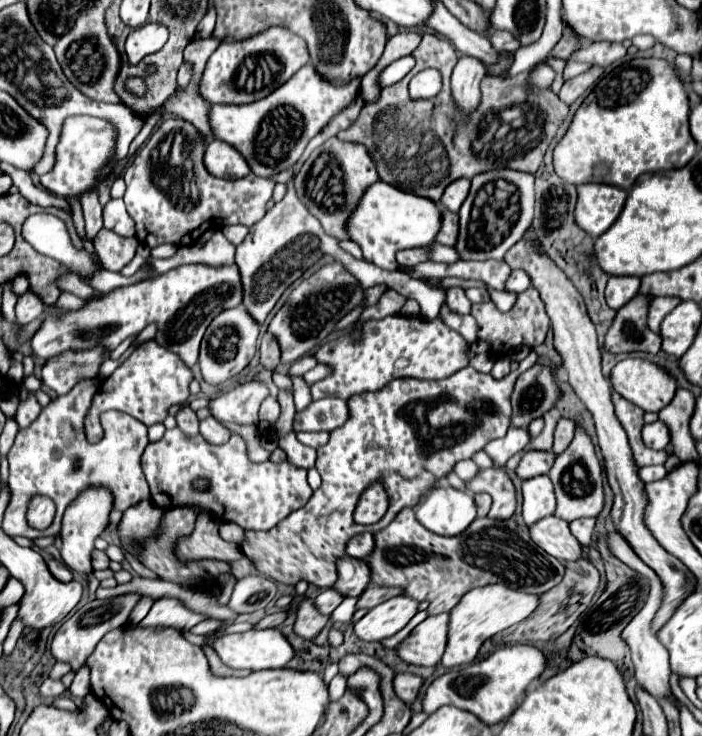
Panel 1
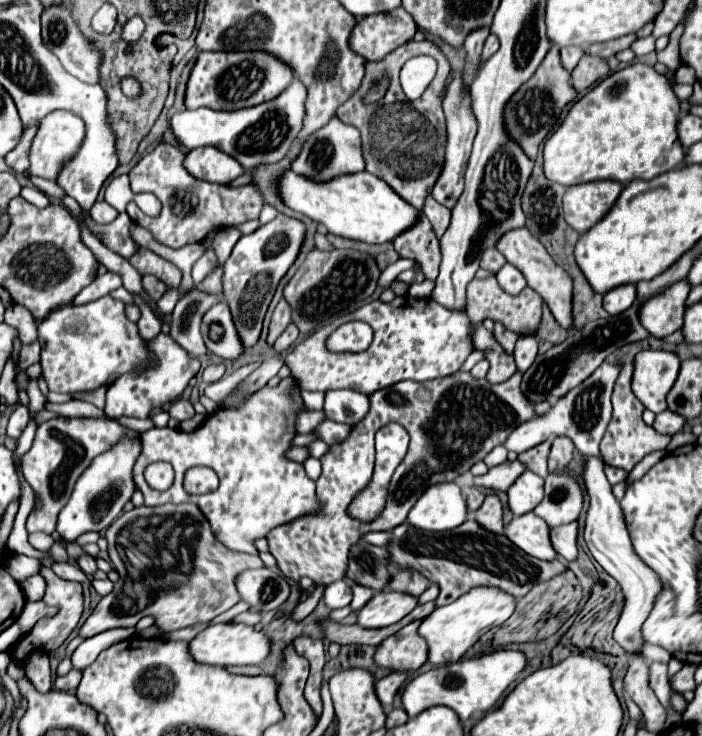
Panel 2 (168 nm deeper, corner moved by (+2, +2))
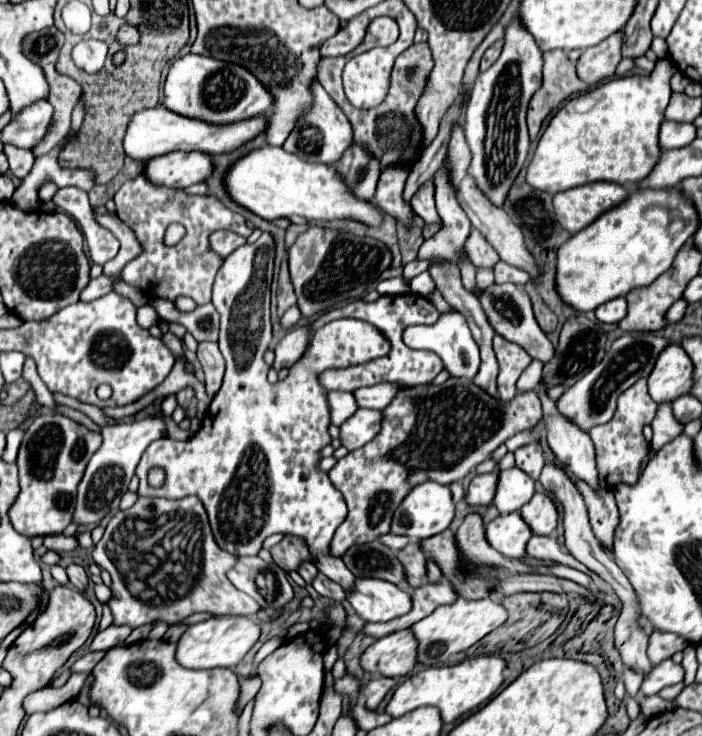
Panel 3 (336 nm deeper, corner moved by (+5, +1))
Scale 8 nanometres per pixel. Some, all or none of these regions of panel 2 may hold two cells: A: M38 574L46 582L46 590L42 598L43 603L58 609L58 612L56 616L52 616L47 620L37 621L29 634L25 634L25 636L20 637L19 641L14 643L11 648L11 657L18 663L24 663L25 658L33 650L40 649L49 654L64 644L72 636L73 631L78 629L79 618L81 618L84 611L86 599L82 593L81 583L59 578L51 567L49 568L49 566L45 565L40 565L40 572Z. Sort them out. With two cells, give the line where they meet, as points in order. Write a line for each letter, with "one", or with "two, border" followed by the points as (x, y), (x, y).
A: one

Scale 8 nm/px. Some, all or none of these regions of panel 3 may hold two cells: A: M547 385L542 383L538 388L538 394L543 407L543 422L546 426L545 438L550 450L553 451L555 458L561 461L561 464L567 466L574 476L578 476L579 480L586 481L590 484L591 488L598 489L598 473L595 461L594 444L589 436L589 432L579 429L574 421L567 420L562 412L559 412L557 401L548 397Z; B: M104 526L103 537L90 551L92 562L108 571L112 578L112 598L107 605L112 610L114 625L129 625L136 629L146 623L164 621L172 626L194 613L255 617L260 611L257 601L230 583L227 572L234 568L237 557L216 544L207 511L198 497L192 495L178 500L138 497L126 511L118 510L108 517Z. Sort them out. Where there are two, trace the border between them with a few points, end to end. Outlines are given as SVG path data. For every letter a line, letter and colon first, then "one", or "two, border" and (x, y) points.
A: one
B: one

